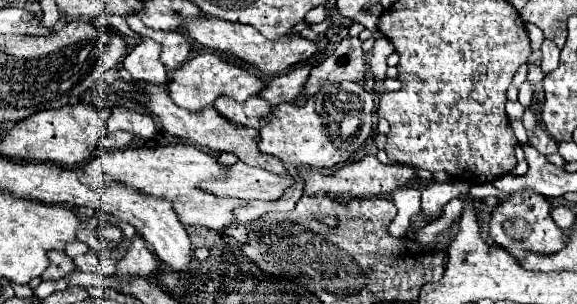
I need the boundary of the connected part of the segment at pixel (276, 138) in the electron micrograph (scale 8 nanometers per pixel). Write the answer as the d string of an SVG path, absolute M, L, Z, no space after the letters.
M342 81L338 85L322 85L320 93L308 97L304 107L294 103L278 105L270 113L270 121L260 129L260 149L262 153L278 157L288 175L294 179L292 189L288 189L279 199L272 201L249 201L244 207L234 209L234 223L248 225L268 212L286 212L295 208L297 201L302 197L304 183L300 179L300 171L312 169L322 171L330 169L342 161L348 161L362 143L368 139L372 131L372 113L374 113L374 97L364 91L362 85Z

